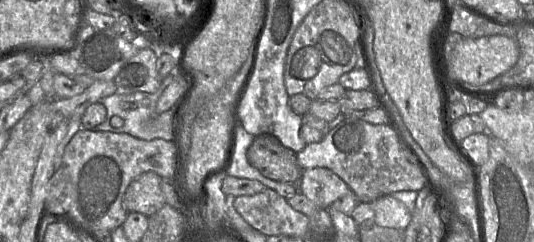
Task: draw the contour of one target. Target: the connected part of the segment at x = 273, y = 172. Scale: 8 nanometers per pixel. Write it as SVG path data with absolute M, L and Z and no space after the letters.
M271 134L255 136L246 156L249 164L261 175L277 182L298 184L303 174L297 153Z

